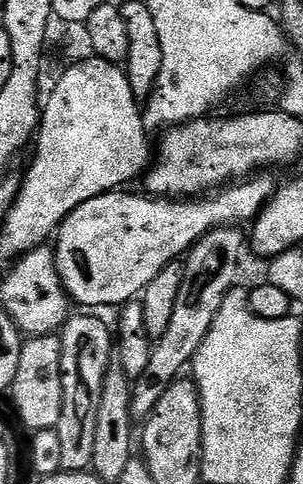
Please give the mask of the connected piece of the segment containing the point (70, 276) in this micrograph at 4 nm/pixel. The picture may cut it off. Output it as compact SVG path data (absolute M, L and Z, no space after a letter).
M254 176L193 200L169 200L154 196L141 198L138 194L126 194L130 192L111 192L84 200L80 208L62 221L52 242L56 272L67 298L77 305L79 302L82 306L115 308L135 301L166 266L177 263L208 232L219 230L221 226L238 228L243 225L241 222L253 223L276 189L276 182L262 177L266 176Z

